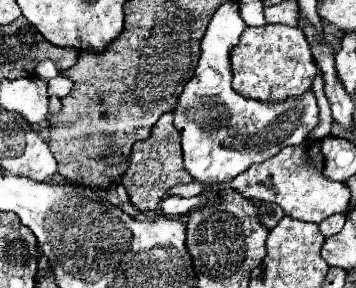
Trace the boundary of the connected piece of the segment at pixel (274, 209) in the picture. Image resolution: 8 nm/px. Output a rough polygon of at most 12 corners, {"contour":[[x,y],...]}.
{"contour":[[263,202],[259,222],[273,230],[285,216],[277,204]]}

